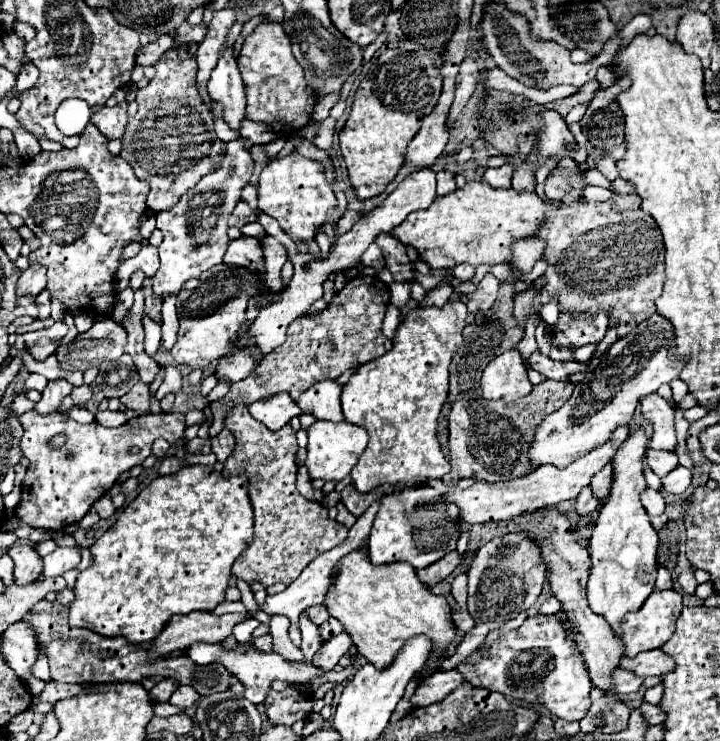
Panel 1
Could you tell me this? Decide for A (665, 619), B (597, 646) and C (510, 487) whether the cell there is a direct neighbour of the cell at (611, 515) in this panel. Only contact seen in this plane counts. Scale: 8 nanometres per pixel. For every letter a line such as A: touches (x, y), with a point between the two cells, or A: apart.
A: touches (633, 611)
B: touches (588, 602)
C: touches (619, 447)

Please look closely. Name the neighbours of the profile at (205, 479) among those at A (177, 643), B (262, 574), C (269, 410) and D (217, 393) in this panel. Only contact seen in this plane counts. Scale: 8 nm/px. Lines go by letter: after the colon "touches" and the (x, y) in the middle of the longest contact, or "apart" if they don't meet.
A: touches (175, 615)
B: touches (252, 509)
C: apart
D: apart

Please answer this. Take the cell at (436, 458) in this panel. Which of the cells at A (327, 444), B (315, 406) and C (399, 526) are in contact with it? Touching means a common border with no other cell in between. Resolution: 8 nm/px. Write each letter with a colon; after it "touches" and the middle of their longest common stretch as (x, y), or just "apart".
A: touches (366, 444)
B: touches (341, 403)
C: touches (407, 483)

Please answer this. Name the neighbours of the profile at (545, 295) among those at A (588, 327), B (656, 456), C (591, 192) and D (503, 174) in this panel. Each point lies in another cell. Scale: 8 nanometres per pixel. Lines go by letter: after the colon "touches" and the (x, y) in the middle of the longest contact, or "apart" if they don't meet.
A: touches (587, 313)
B: apart
C: touches (599, 200)
D: touches (495, 187)

